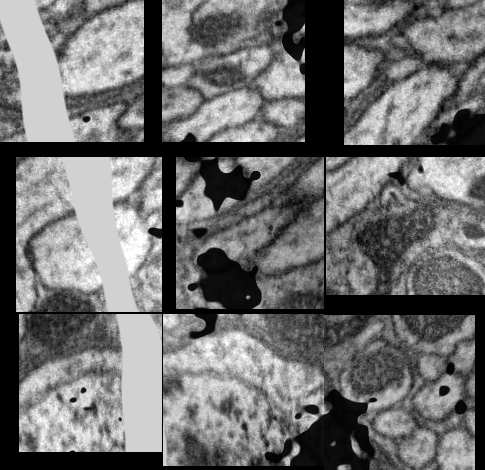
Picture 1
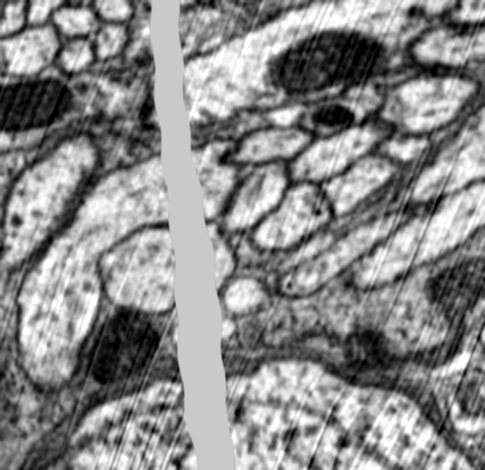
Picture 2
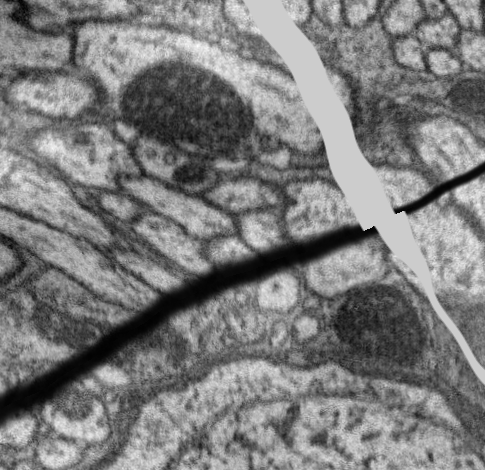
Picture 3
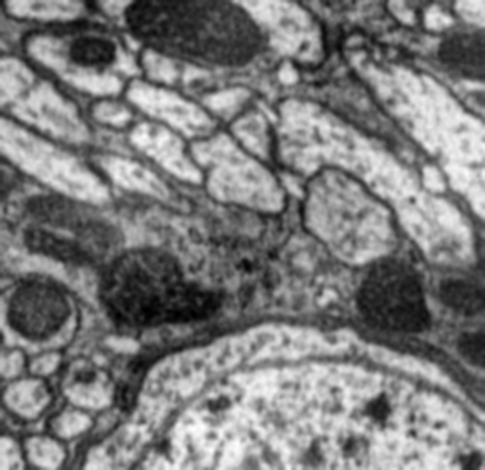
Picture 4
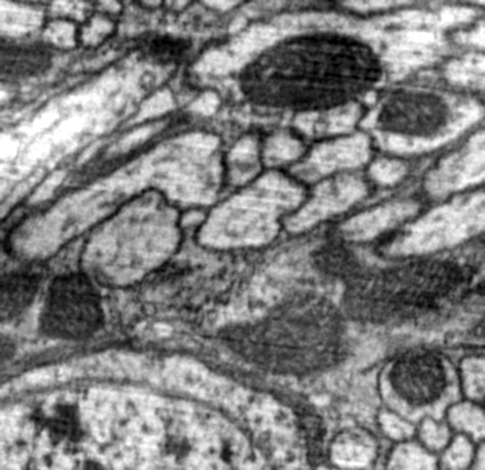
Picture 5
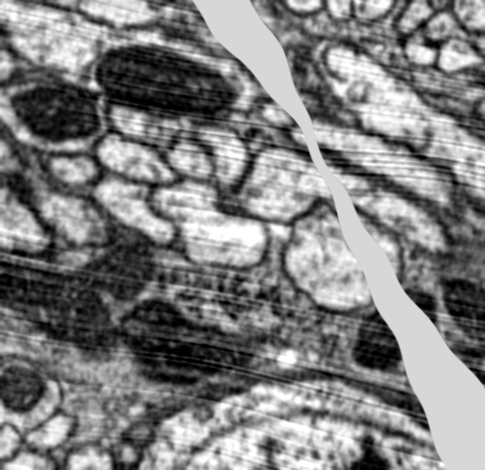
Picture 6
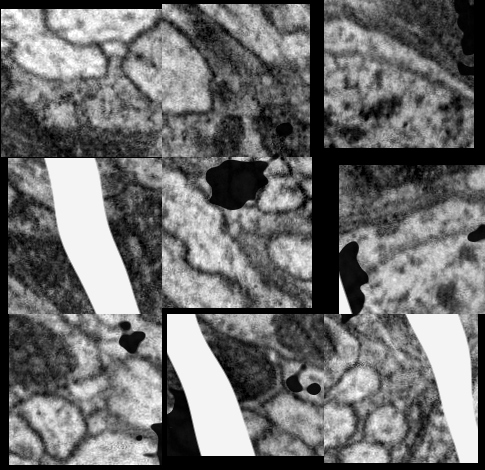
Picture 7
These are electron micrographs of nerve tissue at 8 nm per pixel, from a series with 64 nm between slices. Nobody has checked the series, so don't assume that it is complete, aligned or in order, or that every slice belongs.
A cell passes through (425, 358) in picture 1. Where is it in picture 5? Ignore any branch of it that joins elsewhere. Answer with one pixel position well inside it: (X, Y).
(397, 429)

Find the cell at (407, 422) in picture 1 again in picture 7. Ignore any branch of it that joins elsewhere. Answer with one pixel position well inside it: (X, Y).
(367, 457)

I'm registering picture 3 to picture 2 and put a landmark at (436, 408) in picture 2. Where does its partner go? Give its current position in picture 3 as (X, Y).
(116, 415)

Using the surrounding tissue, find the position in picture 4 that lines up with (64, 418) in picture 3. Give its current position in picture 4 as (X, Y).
(71, 389)

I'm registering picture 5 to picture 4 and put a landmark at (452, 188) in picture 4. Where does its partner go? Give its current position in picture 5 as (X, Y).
(29, 197)

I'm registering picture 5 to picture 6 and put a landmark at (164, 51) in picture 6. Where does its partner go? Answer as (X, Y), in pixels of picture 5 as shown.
(311, 36)

